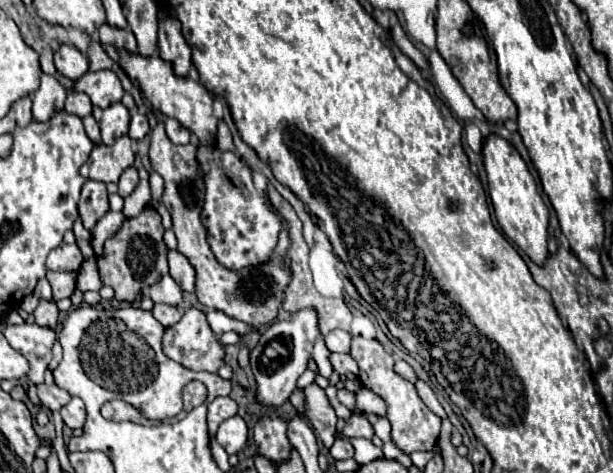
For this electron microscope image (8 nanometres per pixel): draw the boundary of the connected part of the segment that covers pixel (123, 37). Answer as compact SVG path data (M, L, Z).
M105 23L99 27L99 41L103 47L117 47L117 49L125 49L127 53L137 53L137 41L129 27L115 29Z

